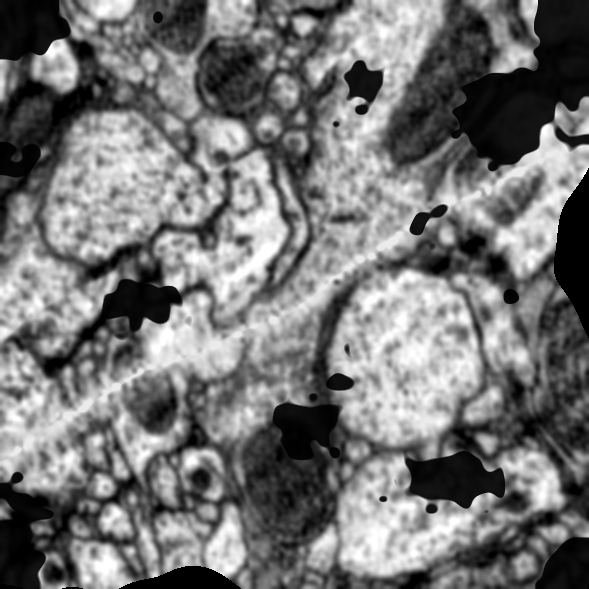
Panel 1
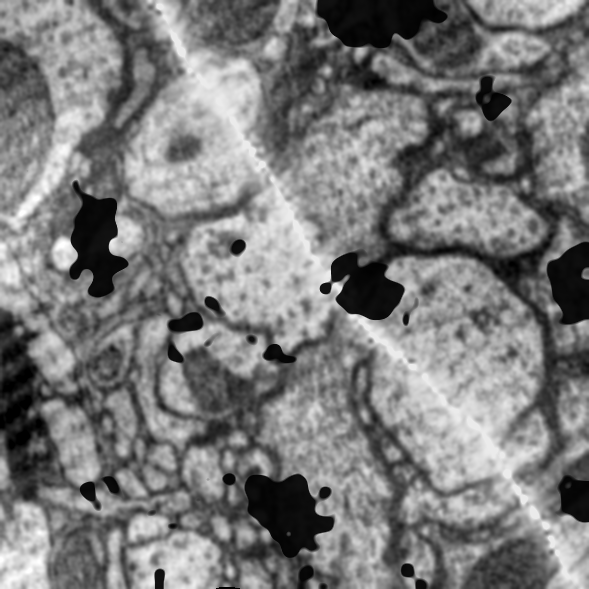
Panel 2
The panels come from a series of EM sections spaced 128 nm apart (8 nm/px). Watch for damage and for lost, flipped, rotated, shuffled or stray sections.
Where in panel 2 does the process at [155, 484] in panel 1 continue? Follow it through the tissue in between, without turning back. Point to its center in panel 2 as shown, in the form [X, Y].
[201, 470]

